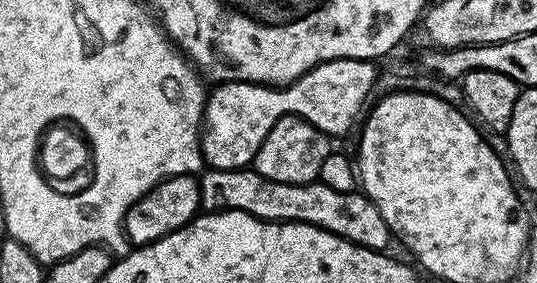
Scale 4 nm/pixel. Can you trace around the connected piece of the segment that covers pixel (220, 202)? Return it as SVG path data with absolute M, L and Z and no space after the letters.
M253 167L234 170L207 168L199 180L201 208L208 213L222 213L225 209L244 211L261 221L299 221L305 225L317 225L337 237L357 242L358 225L370 225L376 221L374 204L368 199L350 201L347 194L332 191L332 187L321 183L289 185L264 179Z

